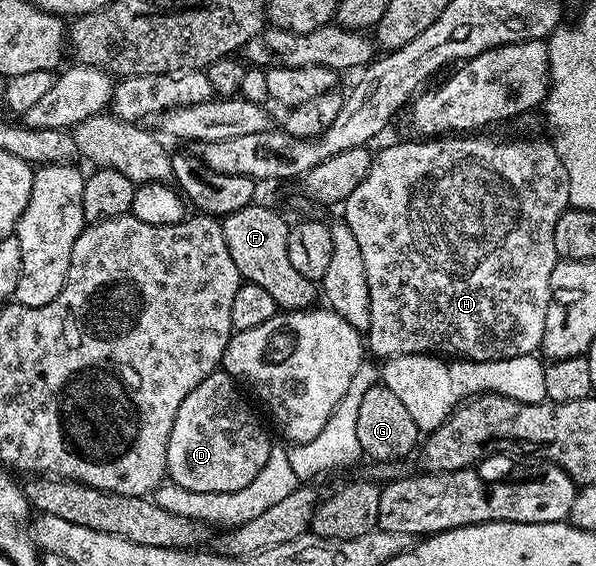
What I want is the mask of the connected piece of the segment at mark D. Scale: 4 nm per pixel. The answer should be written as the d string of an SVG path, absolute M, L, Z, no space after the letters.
M225 371L209 373L188 391L168 435L166 472L173 484L184 487L184 491L231 493L248 487L260 475L260 467L268 463L272 438L241 392L239 382Z

